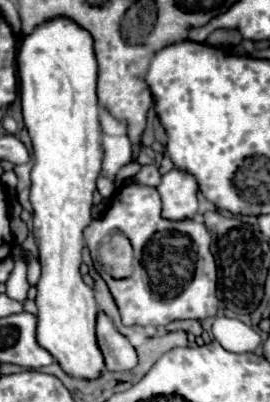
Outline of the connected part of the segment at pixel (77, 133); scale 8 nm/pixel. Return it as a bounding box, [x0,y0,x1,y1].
[17,18,105,380]

